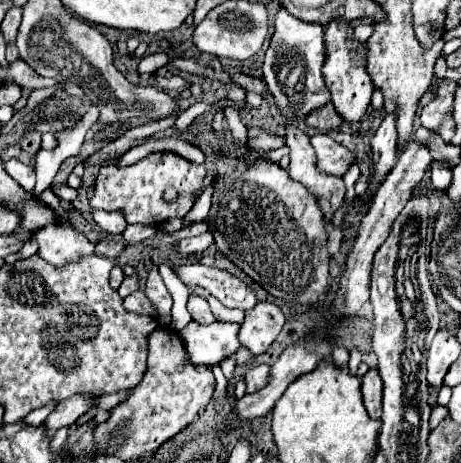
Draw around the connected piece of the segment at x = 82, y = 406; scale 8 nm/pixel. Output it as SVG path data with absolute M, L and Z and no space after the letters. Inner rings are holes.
M98 395L94 397L68 397L66 401L62 401L44 421L44 425L48 427L48 431L58 431L60 427L68 427L74 425L78 421L78 417L82 417L84 413L88 413L94 403L96 403Z

